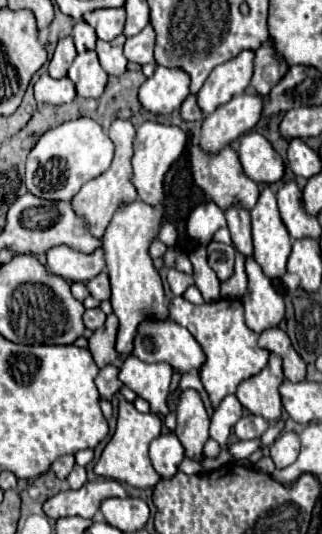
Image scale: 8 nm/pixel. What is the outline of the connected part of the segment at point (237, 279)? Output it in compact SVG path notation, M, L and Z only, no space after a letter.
M235 254L235 274L221 284L221 296L223 298L235 298L241 300L245 290L247 290L247 276L245 276L245 256L243 254Z

